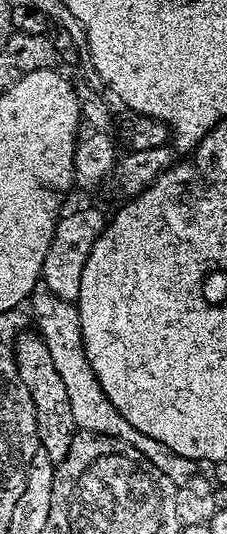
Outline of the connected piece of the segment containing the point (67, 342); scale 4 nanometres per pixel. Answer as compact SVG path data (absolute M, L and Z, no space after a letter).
M42 287L29 298L28 313L33 324L38 324L36 332L44 339L48 352L52 354L52 364L56 366L56 371L60 371L60 379L64 379L64 388L68 390L68 404L72 407L72 419L79 430L127 441L132 447L136 447L136 451L140 451L140 455L144 455L144 459L148 459L148 463L152 463L152 467L160 467L160 471L169 473L175 479L185 479L196 473L195 462L184 455L176 455L176 451L172 451L172 447L164 447L160 439L152 439L136 431L136 427L132 427L132 423L128 423L128 419L124 419L124 415L120 415L116 407L112 407L86 358L84 339L80 335L80 315L75 302L60 299Z

